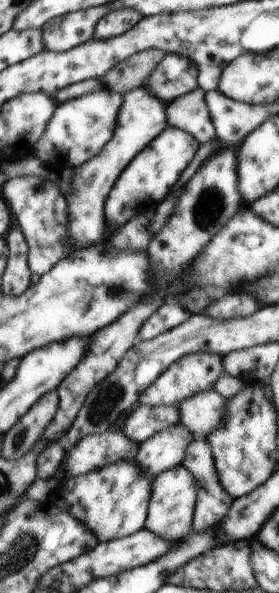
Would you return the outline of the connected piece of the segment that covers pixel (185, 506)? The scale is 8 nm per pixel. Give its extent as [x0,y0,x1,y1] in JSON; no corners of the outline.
[143,465,197,541]

